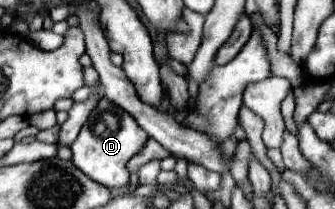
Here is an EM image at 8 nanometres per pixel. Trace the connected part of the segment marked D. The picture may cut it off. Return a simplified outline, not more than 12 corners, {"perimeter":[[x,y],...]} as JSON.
{"perimeter":[[101,99],[71,145],[95,183],[121,189],[145,145],[127,111]]}

